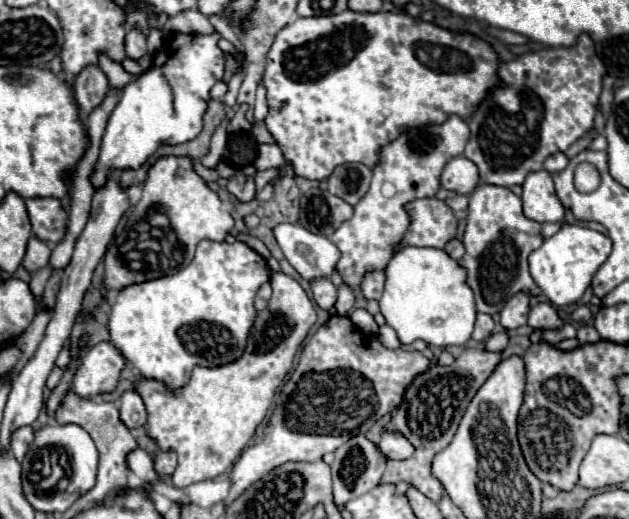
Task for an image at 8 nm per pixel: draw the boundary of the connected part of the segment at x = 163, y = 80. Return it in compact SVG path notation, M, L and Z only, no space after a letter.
M219 33L215 35L173 35L173 41L167 41L165 45L165 61L161 61L161 57L155 59L153 69L157 69L157 73L145 73L141 75L137 81L129 83L123 91L121 91L121 99L119 105L113 109L103 141L101 141L101 151L99 151L99 159L95 163L93 175L91 175L91 185L93 189L101 189L105 187L107 179L111 175L115 175L117 171L123 169L137 169L141 167L155 151L159 145L179 145L185 141L195 139L201 133L203 127L203 113L207 109L207 101L209 101L209 89L223 79L223 51L219 49L217 41L219 41Z

